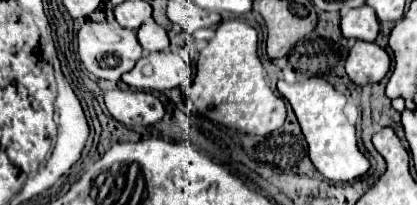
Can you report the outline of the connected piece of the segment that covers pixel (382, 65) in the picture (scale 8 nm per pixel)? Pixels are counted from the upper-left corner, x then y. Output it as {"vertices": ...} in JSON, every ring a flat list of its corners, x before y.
{"vertices":[[358,40,348,54,346,74,358,86,380,82,390,70,390,56,374,42]]}

